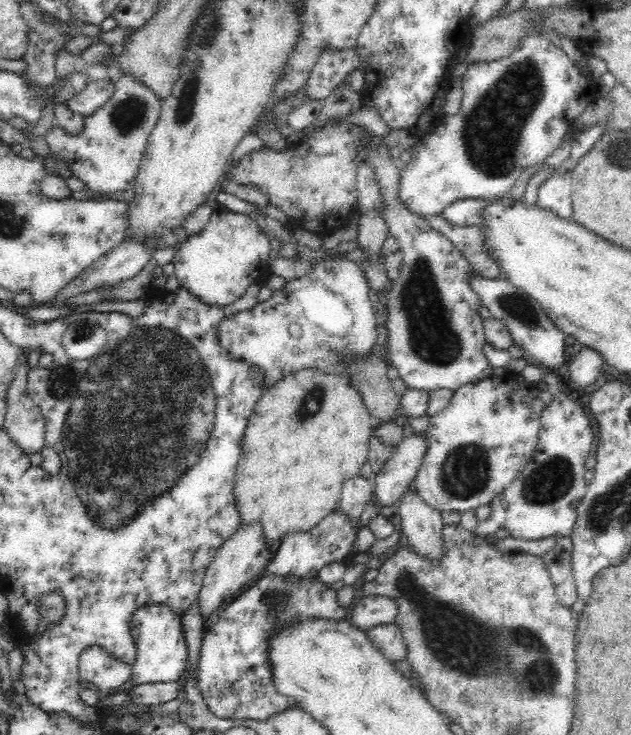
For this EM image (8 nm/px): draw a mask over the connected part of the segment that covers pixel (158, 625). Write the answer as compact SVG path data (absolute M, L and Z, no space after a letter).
M151 604L137 608L129 627L136 645L135 661L129 685L158 684L160 682L183 682L189 672L188 651L182 631L182 615L164 604Z

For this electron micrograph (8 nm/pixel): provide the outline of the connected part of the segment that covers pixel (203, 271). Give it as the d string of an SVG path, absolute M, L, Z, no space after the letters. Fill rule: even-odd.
M218 204L211 215L211 219L208 221L208 224L198 233L193 235L188 235L187 239L184 242L181 242L175 246L175 254L173 256L173 263L175 266L175 275L180 283L181 287L186 288L188 292L194 297L196 300L207 304L208 306L228 306L228 304L232 304L232 302L236 302L242 294L246 292L246 289L251 284L259 284L262 283L266 278L267 274L269 274L269 260L271 259L268 255L270 252L270 243L268 237L263 234L261 231L258 231L257 223L252 220L250 215L248 214L237 214L232 211L229 211L226 207Z

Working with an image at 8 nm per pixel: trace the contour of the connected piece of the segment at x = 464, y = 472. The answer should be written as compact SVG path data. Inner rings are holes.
M521 373L491 375L474 384L465 384L453 393L448 407L430 418L425 433L428 449L418 470L416 490L420 498L436 511L454 510L461 515L467 510L489 504L522 473L538 446L540 416L545 404L540 399L537 383L528 382Z

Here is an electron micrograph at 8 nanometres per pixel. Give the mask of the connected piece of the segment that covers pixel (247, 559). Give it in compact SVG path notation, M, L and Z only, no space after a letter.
M241 523L236 532L220 546L212 562L208 565L198 594L199 610L203 620L213 612L219 612L228 602L265 573L272 557L271 549L264 539L260 523Z

